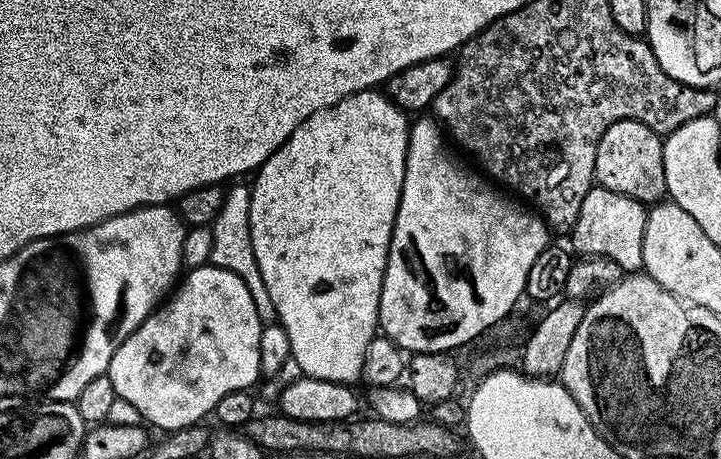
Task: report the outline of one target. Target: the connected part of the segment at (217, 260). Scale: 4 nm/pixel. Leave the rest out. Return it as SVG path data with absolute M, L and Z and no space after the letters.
M236 182L225 191L222 210L218 210L218 218L210 225L214 246L210 246L210 264L213 268L230 270L246 282L246 290L250 290L250 298L254 298L254 310L258 310L261 325L277 323L274 301L266 291L266 282L262 282L262 270L258 270L258 262L254 258L254 246L250 238L250 198L251 187L247 183Z

